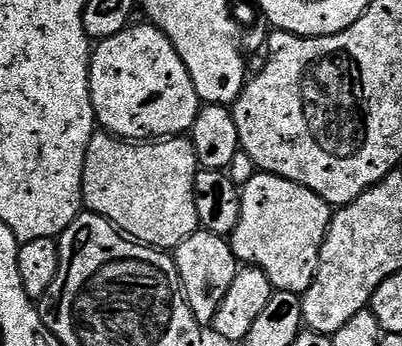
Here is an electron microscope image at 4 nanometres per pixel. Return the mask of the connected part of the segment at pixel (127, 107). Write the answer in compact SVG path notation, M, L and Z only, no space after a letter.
M133 23L127 29L118 31L118 35L110 35L110 39L99 42L92 50L90 63L90 95L99 128L133 143L187 134L202 108L198 91L194 91L194 83L190 79L190 71L186 71L186 63L182 63L170 39L155 25L143 24Z

